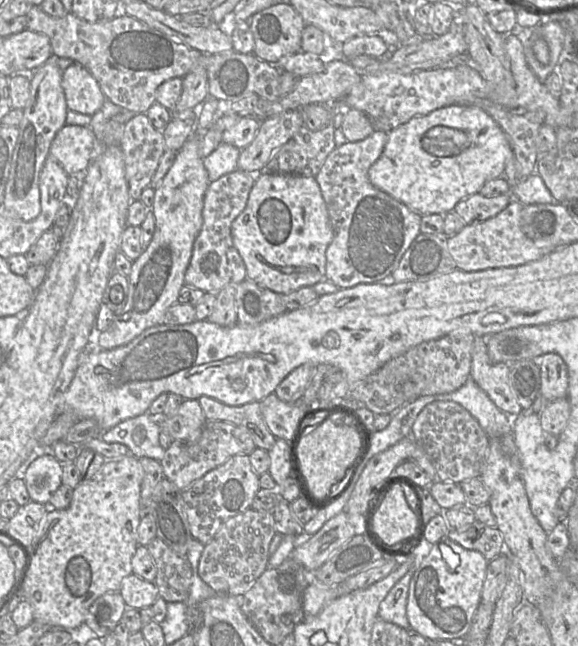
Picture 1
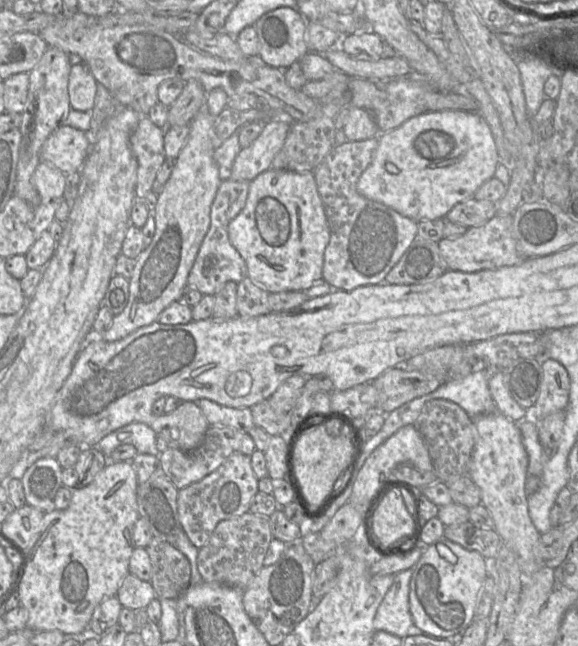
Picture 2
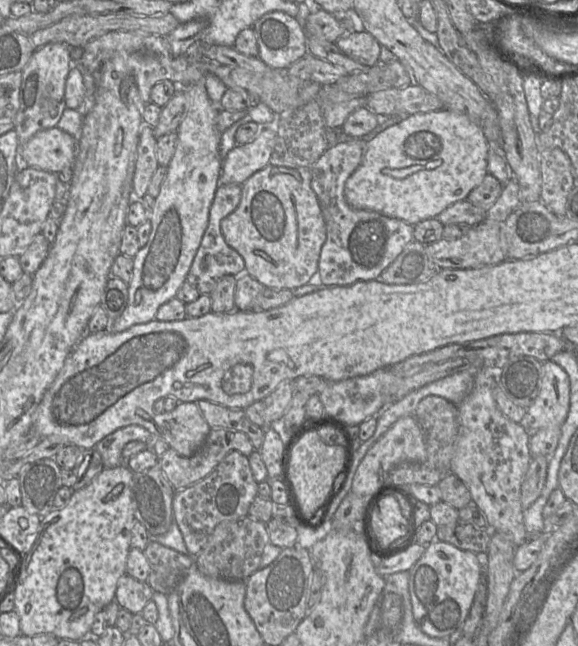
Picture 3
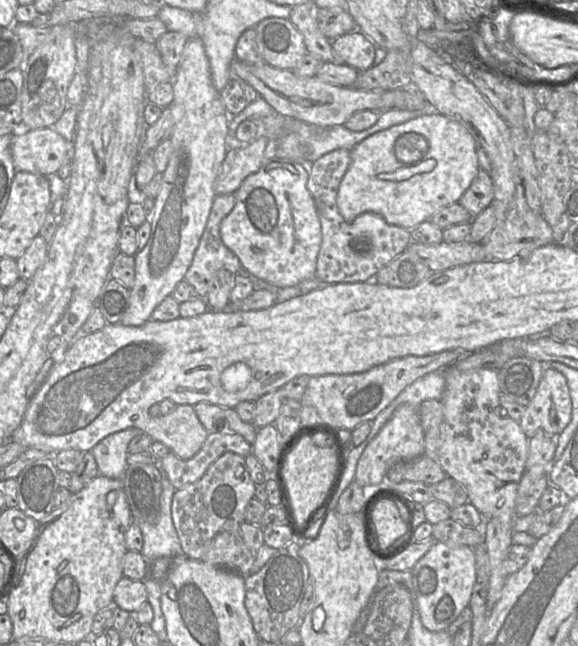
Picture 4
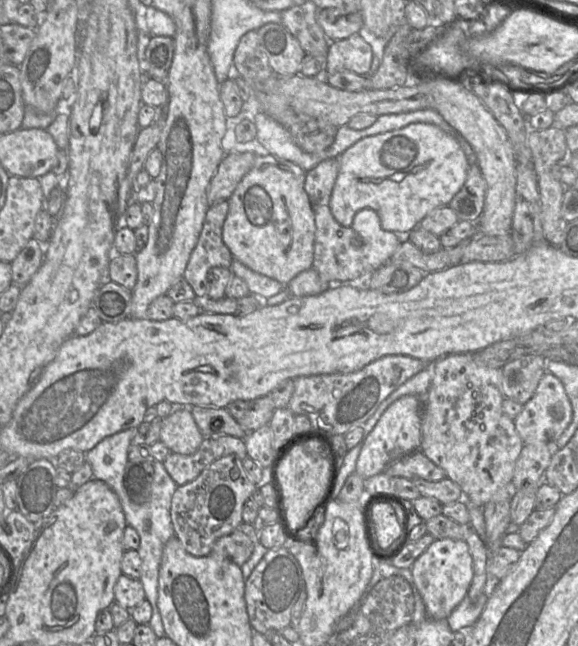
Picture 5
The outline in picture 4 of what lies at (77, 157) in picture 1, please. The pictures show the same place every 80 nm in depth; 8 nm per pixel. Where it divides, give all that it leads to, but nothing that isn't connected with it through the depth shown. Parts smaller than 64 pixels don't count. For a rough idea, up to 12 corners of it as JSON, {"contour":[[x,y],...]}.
{"contour":[[51,127],[15,131],[16,171],[48,176],[74,144]]}

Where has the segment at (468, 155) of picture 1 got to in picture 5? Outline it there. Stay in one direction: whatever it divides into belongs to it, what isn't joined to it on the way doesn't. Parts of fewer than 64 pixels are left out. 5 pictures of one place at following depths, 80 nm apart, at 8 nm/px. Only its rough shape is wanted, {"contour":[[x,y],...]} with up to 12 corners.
{"contour":[[413,123],[339,156],[330,210],[408,235],[449,204],[468,160]]}

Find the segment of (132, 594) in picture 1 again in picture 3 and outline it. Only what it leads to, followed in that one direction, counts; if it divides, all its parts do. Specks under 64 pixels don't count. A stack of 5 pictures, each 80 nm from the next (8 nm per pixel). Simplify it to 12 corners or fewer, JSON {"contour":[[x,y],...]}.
{"contour":[[125,574],[115,601],[132,614],[141,613],[153,592],[147,581]]}

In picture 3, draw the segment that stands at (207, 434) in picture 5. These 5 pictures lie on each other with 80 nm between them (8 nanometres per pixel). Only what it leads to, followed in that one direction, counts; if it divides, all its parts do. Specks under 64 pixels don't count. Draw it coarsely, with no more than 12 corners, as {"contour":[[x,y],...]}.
{"contour":[[207,400],[196,401],[214,428],[245,433],[254,450],[265,429],[253,424],[244,410]]}

